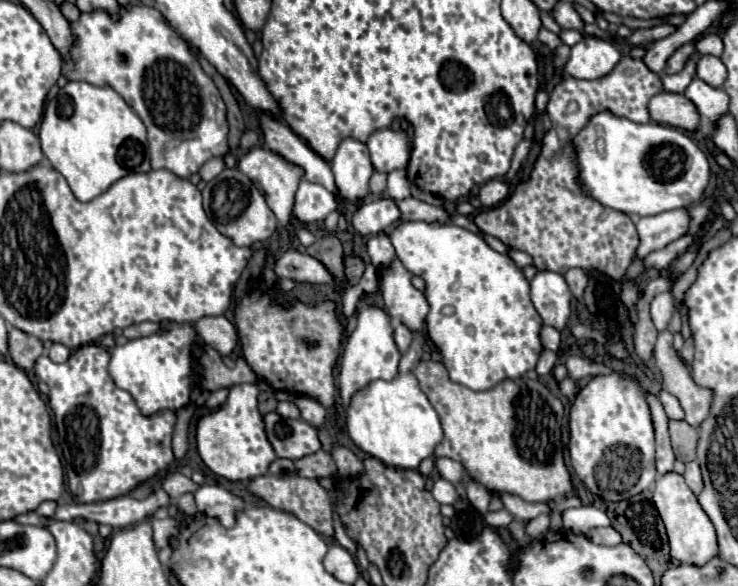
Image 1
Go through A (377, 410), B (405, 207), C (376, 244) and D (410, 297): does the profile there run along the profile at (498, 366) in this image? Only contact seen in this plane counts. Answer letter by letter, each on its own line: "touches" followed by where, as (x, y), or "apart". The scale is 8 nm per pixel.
A: touches (426, 335)
B: touches (427, 222)
C: touches (392, 245)
D: touches (427, 311)

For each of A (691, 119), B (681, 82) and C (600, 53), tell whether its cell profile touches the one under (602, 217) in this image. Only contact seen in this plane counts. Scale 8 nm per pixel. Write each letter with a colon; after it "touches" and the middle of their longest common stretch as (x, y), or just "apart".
A: touches (648, 102)
B: touches (662, 82)
C: touches (596, 78)

